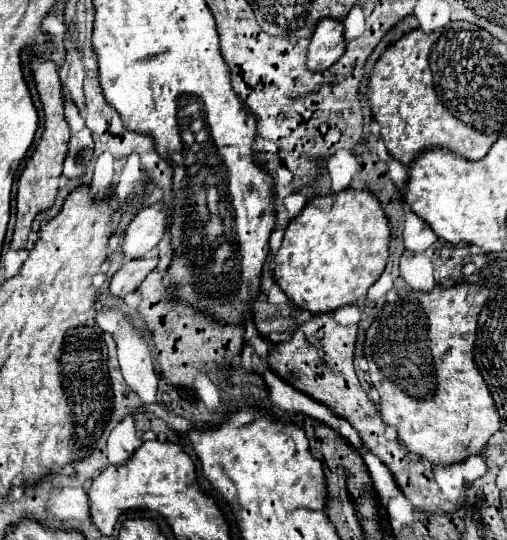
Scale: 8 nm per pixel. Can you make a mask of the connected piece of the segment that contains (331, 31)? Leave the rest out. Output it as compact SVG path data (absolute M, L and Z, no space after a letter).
M327 17L325 21L321 21L321 25L317 25L311 37L311 45L307 53L309 69L313 71L329 69L345 53L345 47L347 45L343 37L343 23Z

